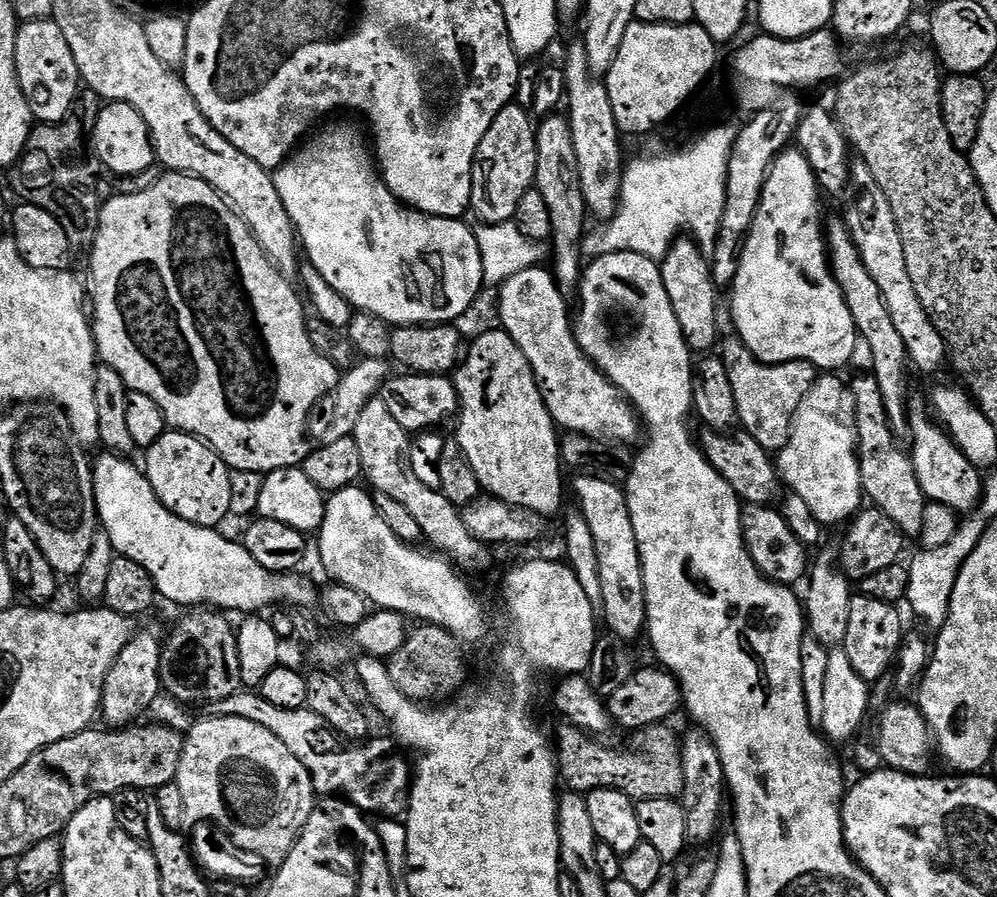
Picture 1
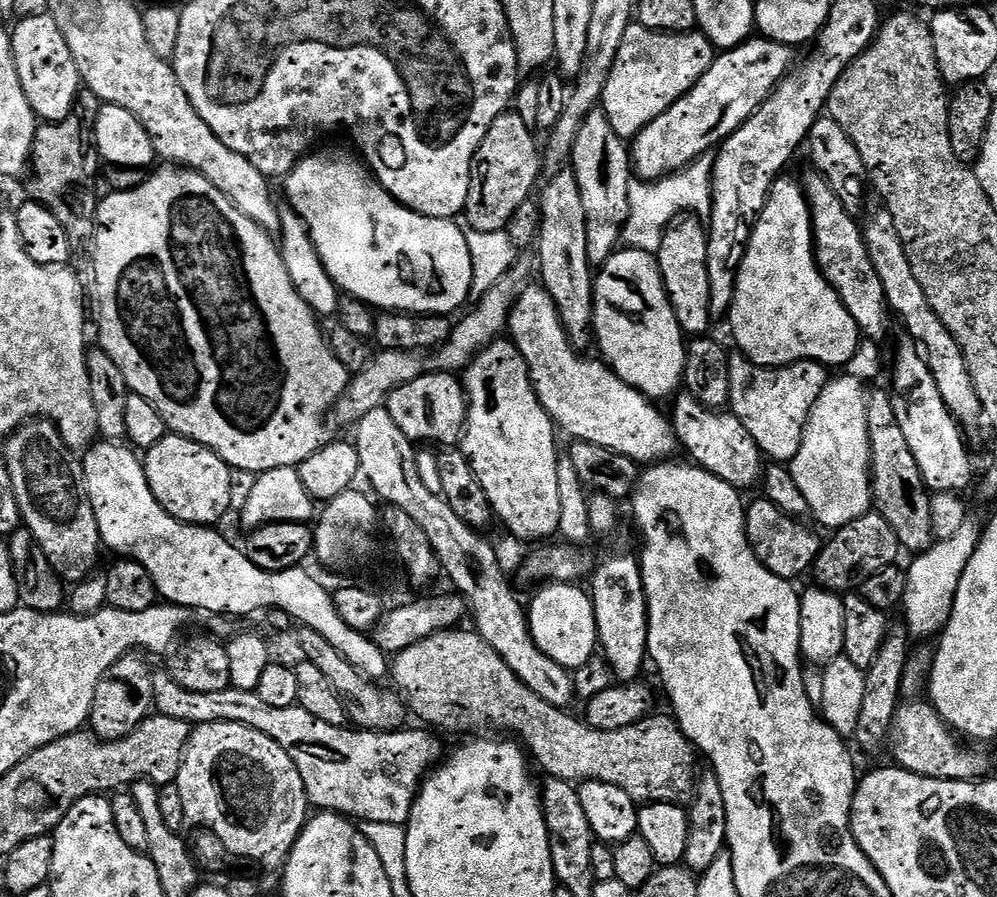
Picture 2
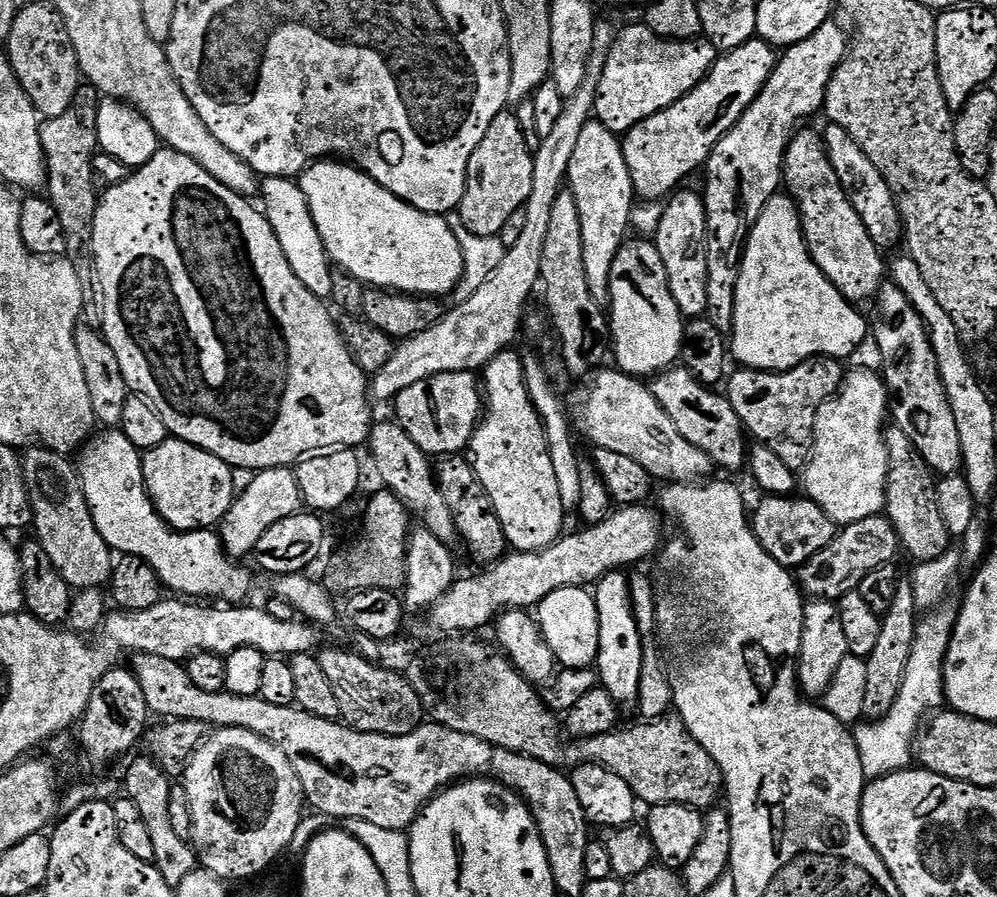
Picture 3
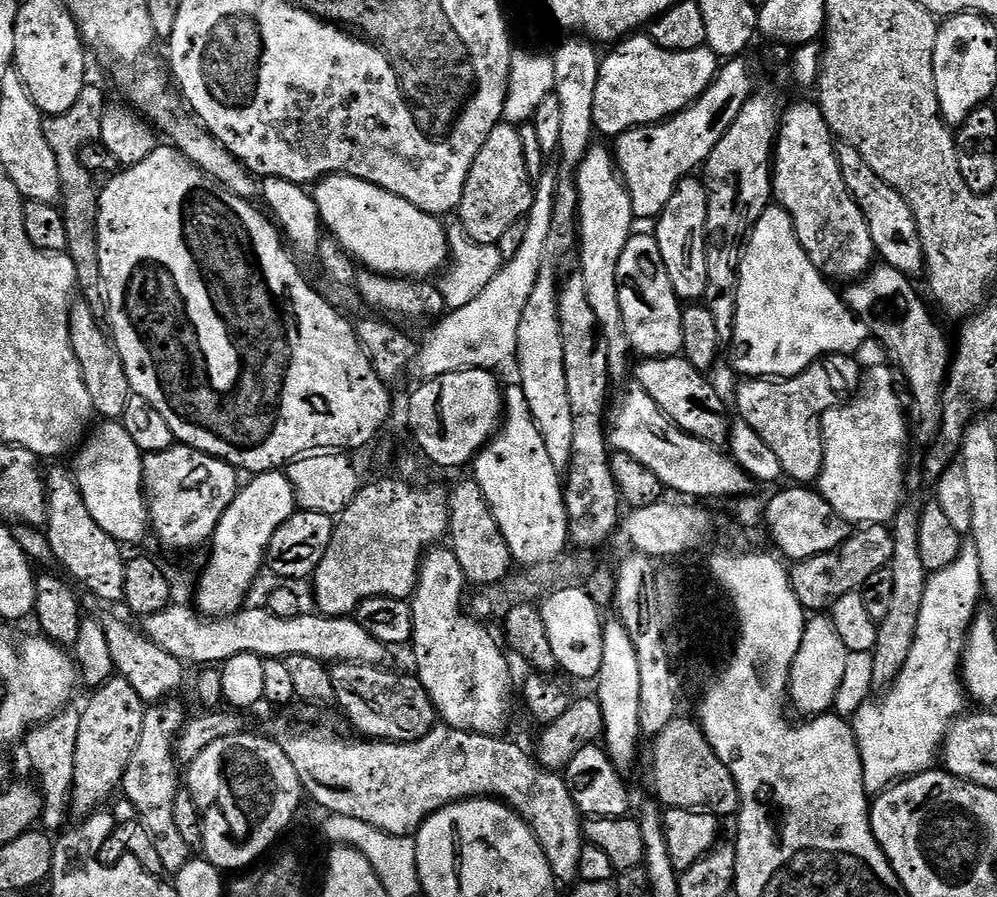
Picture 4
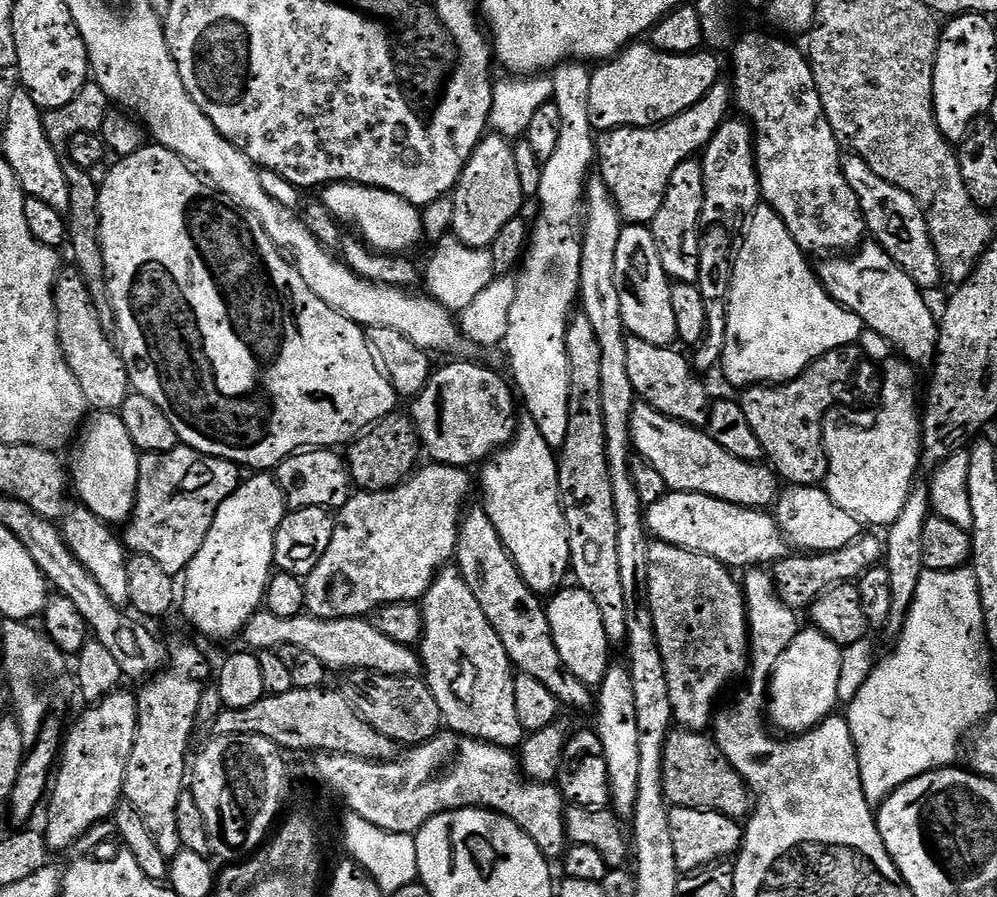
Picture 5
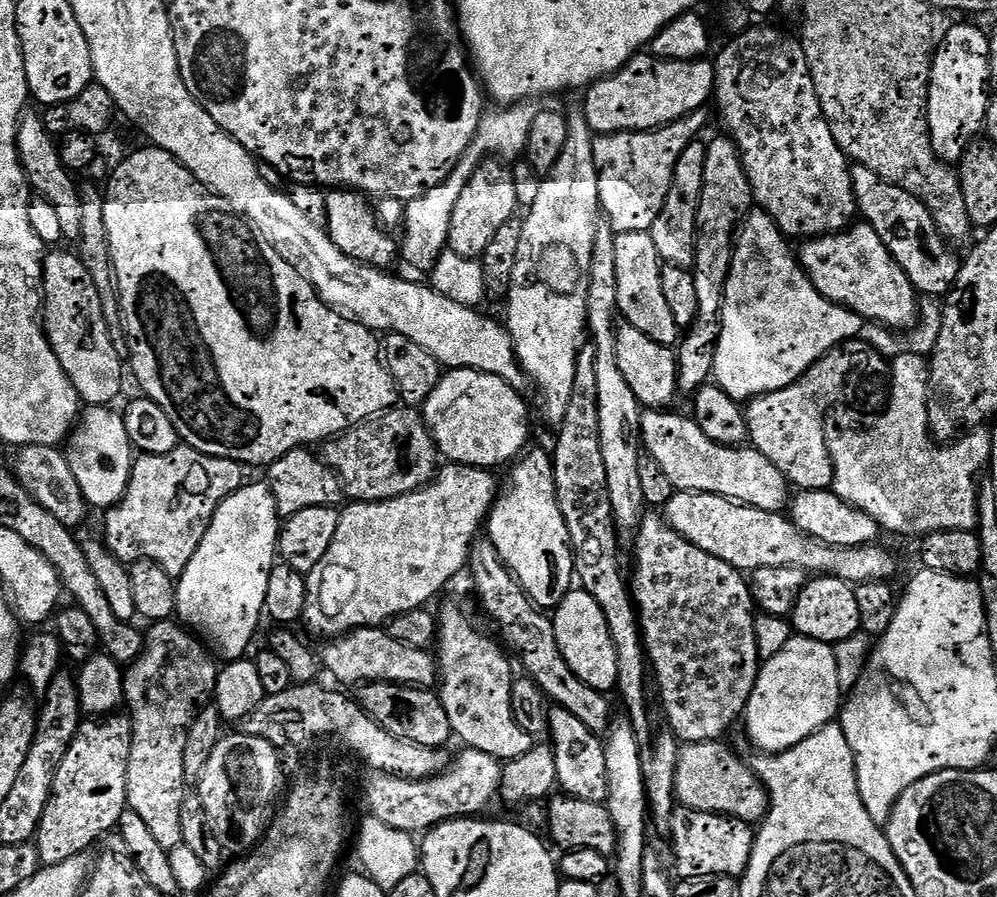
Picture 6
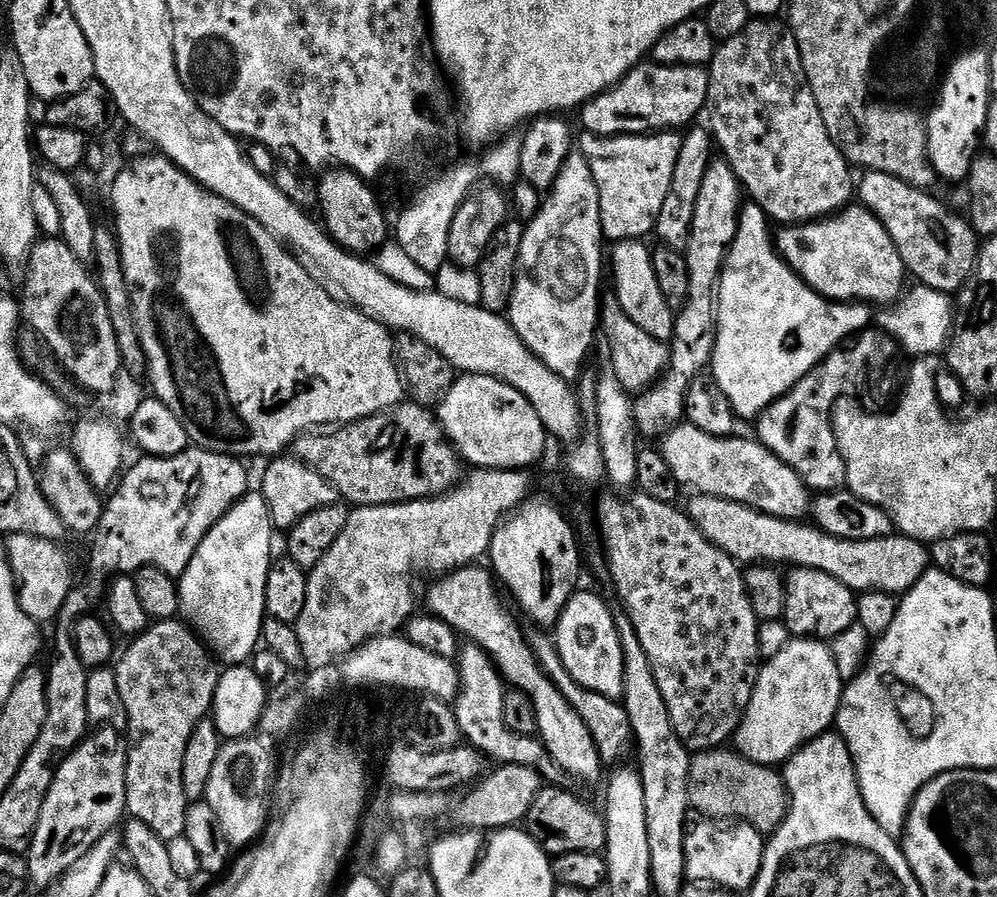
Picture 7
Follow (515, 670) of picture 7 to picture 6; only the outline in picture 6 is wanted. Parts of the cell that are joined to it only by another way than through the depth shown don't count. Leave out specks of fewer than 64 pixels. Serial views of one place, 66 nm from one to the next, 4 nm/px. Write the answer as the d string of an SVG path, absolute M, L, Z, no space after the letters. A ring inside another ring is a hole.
M553 707L549 711L548 722L550 737L552 736L550 747L556 759L559 787L574 798L582 798L586 802L605 803L608 798L605 741L597 733L586 730L586 726L582 726L582 722L578 722L578 718L574 718L574 714L570 714L570 710L565 708Z

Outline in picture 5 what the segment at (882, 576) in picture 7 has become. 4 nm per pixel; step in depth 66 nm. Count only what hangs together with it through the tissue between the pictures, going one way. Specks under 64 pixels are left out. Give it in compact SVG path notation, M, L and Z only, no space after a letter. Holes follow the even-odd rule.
M670 490L658 502L647 505L646 528L656 540L709 556L733 570L771 566L790 552L790 545L771 511L743 508L697 492Z

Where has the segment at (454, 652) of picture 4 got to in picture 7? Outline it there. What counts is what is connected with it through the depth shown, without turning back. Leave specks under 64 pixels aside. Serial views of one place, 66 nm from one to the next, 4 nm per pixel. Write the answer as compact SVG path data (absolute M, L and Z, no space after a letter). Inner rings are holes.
M468 642L461 647L458 653L458 669L460 671L460 693L456 695L454 709L461 737L471 747L483 752L489 761L496 760L497 765L530 766L535 768L545 781L559 781L556 779L561 779L560 768L548 757L543 742L536 736L514 734L506 726L502 718L502 698L506 685L491 658L477 644Z

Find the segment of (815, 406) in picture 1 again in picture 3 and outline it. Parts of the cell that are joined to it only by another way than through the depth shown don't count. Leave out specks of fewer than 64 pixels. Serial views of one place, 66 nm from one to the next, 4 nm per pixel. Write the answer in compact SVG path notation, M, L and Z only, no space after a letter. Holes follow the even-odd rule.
M851 369L845 375L843 387L837 391L835 397L828 400L818 410L818 418L814 422L814 442L812 443L812 452L808 455L808 463L802 469L802 488L805 488L807 499L810 499L829 516L838 526L845 524L853 524L854 522L862 522L862 518L870 518L871 516L879 516L885 511L886 505L884 495L886 494L886 486L888 485L888 451L886 450L886 442L884 441L884 433L886 431L886 423L890 416L890 393L882 379L879 371L870 369Z

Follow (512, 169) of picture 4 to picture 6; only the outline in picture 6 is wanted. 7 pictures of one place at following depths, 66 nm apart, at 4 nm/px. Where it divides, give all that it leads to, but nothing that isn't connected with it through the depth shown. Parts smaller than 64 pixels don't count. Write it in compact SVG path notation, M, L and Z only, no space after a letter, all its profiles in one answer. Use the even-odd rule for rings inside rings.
M489 158L477 163L472 177L464 184L464 189L456 196L452 212L447 217L448 243L447 251L462 254L462 258L480 260L486 246L490 246L494 234L502 227L502 222L510 222L517 215L518 205L514 194L512 170L507 163L496 158Z

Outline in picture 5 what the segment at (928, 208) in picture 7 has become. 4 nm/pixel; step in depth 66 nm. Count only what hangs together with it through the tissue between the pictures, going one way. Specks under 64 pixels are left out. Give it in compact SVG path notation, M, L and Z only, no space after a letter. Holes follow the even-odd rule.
M845 155L842 167L846 182L850 182L850 190L854 190L858 198L864 215L864 226L871 239L884 247L886 254L890 254L890 258L894 258L894 262L898 262L898 266L902 266L902 270L910 274L912 281L921 290L938 287L940 280L942 281L940 259L930 238L924 209L918 201L906 194L906 190L878 178L878 174L874 174L874 170L870 170L870 166L866 166L860 156Z

